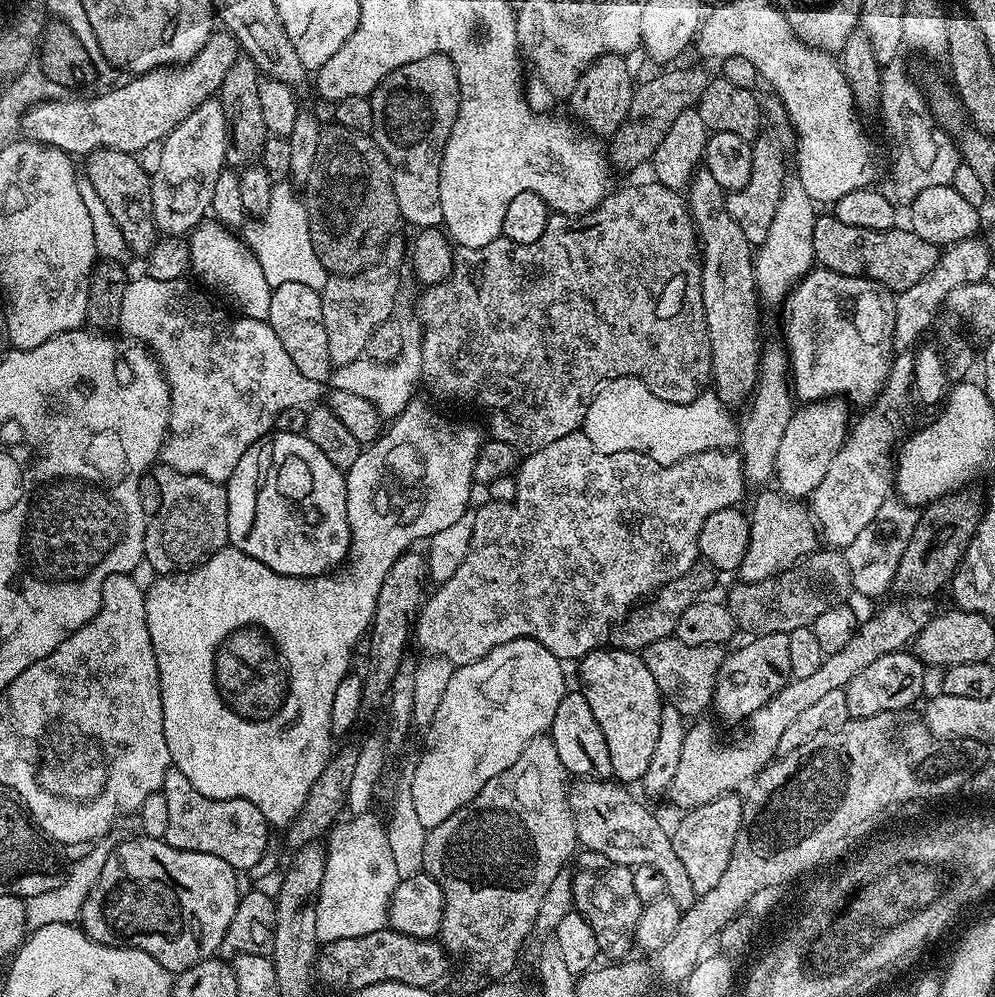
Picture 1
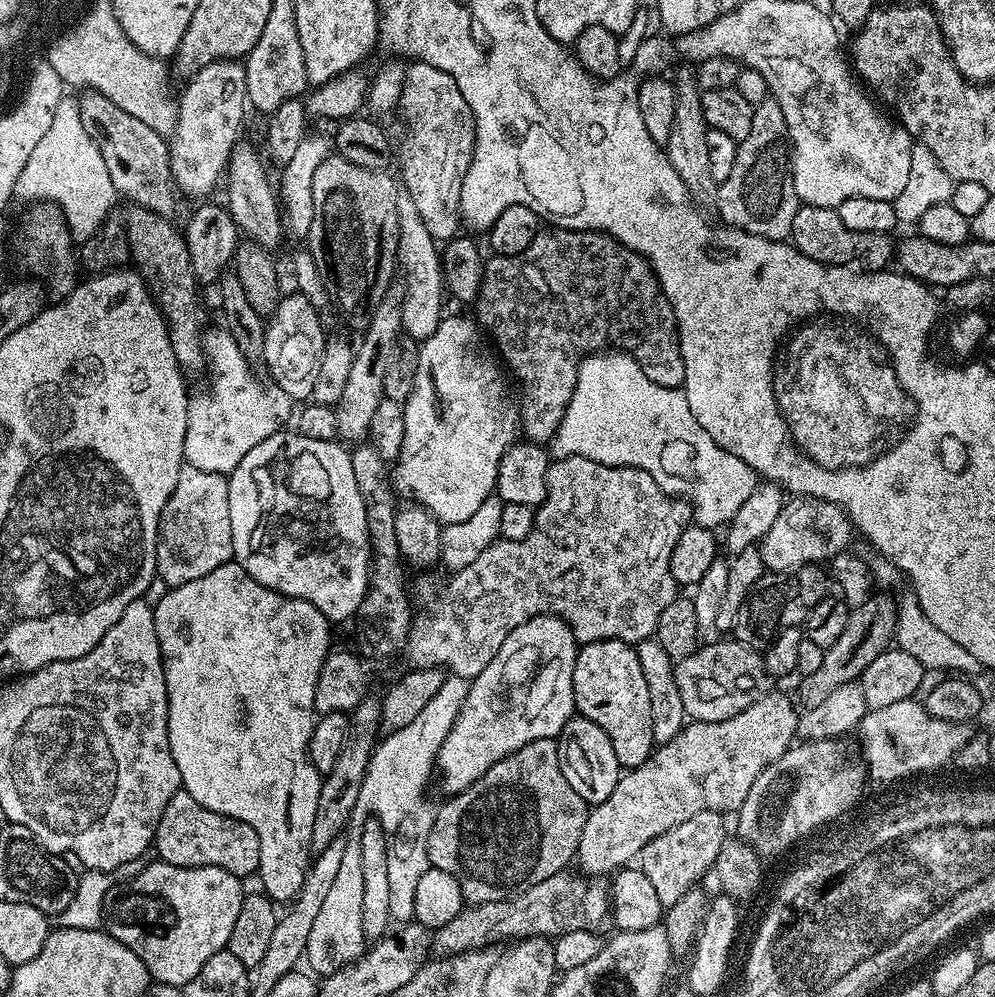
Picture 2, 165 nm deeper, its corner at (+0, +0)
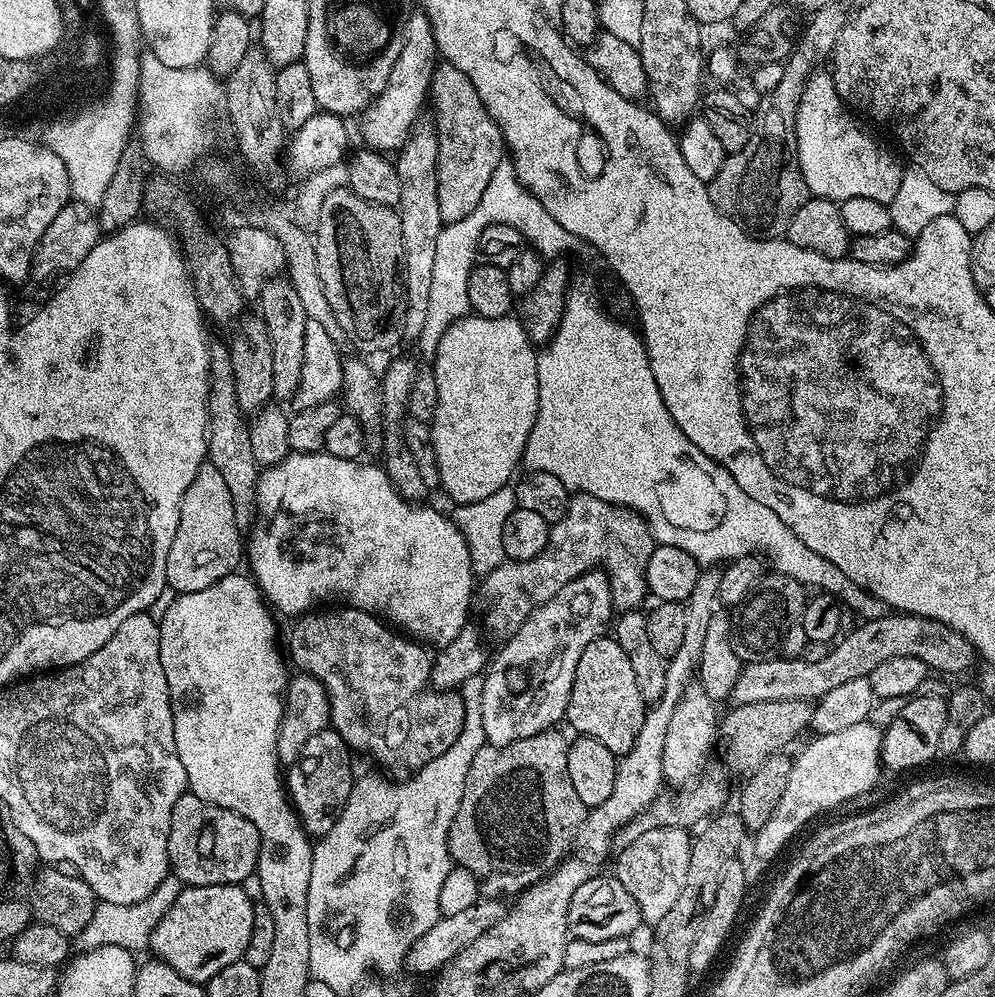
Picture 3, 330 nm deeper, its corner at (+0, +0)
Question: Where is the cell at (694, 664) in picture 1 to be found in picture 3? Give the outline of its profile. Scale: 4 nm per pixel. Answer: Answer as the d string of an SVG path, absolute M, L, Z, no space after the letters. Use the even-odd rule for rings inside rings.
M893 611L882 618L865 620L858 623L852 633L846 633L831 645L826 658L819 662L806 662L802 658L777 658L766 662L744 664L740 669L740 677L730 697L733 705L749 704L750 702L770 702L771 700L807 700L815 702L822 698L822 694L830 694L834 686L842 686L842 682L850 682L850 678L868 677L881 662L890 658L918 658L926 662L926 666L933 673L936 672L964 672L972 663L977 663L976 647L970 643L958 630L946 626L928 616L912 616L908 612Z

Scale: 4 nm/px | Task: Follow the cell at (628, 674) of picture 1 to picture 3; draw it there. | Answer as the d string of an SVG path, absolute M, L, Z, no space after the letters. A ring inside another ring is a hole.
M608 634L590 642L590 646L582 650L582 658L578 658L568 695L566 724L573 728L573 733L602 742L606 750L623 758L634 746L638 730L642 730L645 711L646 705L642 694L638 694L638 682L626 650L622 650L616 639Z

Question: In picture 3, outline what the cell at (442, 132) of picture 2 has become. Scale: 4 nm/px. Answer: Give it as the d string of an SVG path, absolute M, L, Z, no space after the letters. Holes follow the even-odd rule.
M447 62L437 63L432 75L430 110L431 106L438 138L438 210L445 224L449 224L466 218L466 214L478 206L494 170L498 170L505 159L506 145L500 127L494 118L490 118L486 106L482 106L482 98L478 98L474 82L470 82L470 78L466 78L458 66Z

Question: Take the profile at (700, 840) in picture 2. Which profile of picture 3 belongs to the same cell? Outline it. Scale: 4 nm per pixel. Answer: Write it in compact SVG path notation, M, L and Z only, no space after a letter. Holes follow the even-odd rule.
M651 828L646 834L638 834L634 842L623 845L616 860L614 875L638 902L640 919L645 925L653 926L661 921L673 903L677 901L682 886L686 881L686 870L689 869L690 850L693 837L688 828Z

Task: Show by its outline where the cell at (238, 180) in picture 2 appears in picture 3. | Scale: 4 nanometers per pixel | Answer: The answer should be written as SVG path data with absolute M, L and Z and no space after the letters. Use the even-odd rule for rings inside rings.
M287 278L268 279L262 286L258 303L258 314L264 319L264 325L270 334L273 397L277 401L291 401L298 390L298 382L302 382L302 345L306 342L307 314L302 308L297 291Z

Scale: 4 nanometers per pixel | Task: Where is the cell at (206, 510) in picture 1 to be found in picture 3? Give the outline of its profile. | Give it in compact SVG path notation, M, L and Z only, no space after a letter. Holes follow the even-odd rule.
M205 462L198 474L194 474L194 482L186 486L186 494L182 494L178 530L174 534L174 542L170 542L170 554L166 554L166 585L178 594L206 590L206 586L214 586L214 582L233 575L239 564L242 564L242 529L234 518L234 498L230 498L230 490L222 474Z

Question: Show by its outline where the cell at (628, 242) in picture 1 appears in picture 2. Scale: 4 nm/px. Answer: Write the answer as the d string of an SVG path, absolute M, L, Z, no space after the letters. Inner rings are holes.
M549 227L540 231L522 254L489 255L484 265L482 286L474 301L475 308L475 319L490 340L492 335L491 343L499 359L514 380L516 375L520 432L525 441L534 444L544 446L556 437L585 356L605 350L623 350L636 359L642 374L646 374L650 382L658 382L658 386L680 388L686 378L676 319L656 275L644 257L606 232L575 232L572 228Z

